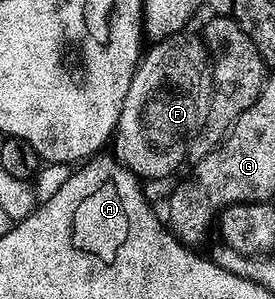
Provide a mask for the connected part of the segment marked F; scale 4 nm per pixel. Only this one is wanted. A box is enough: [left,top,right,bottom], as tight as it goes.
[114,34,212,181]

